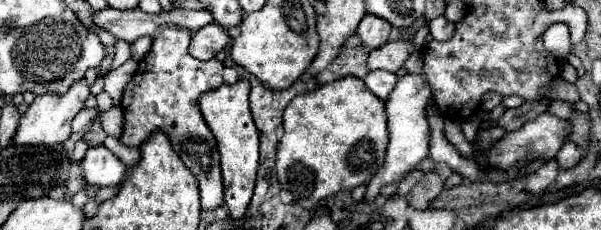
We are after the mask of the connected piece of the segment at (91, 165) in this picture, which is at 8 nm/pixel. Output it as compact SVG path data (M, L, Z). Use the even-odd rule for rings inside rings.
M91 146L81 162L87 184L91 186L119 186L127 174L127 166L105 146Z

